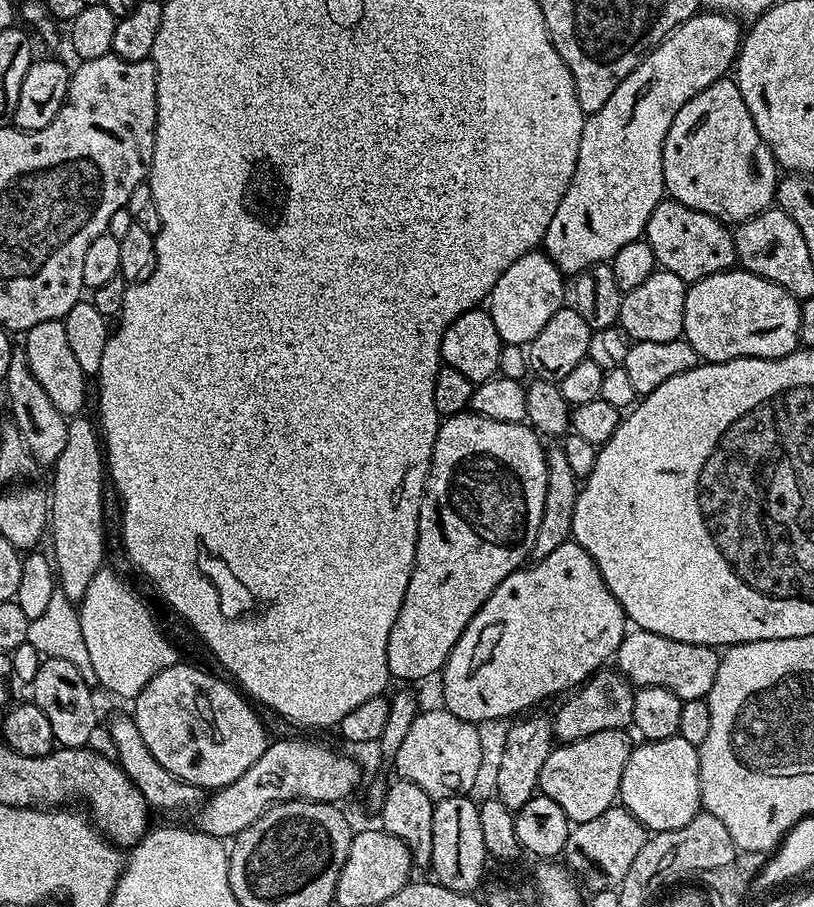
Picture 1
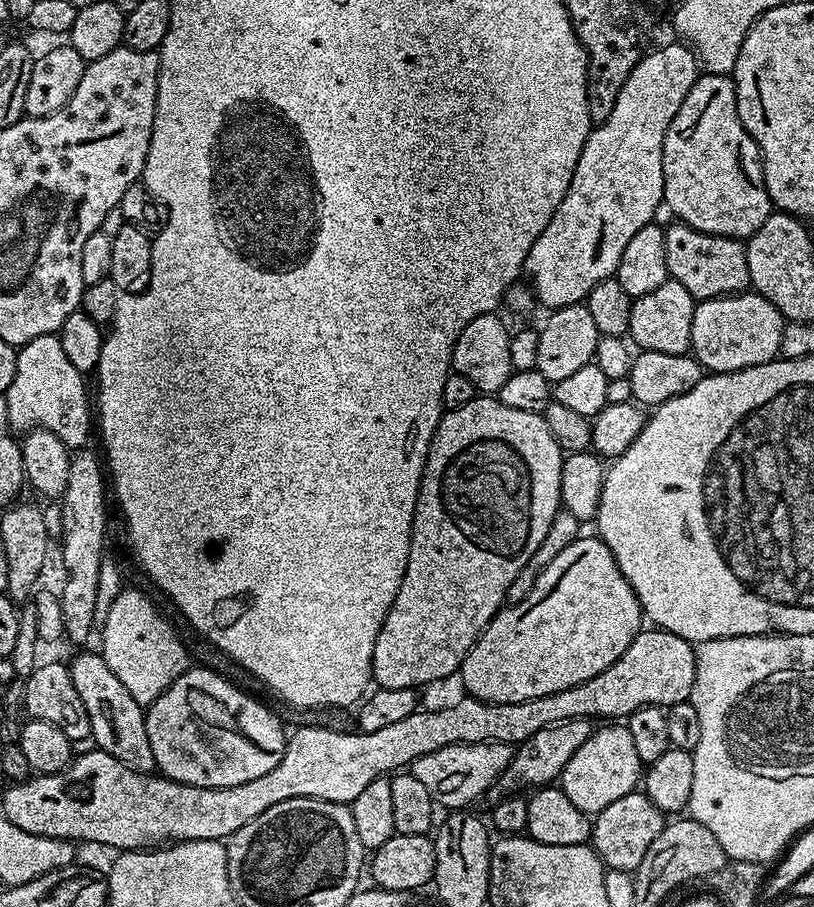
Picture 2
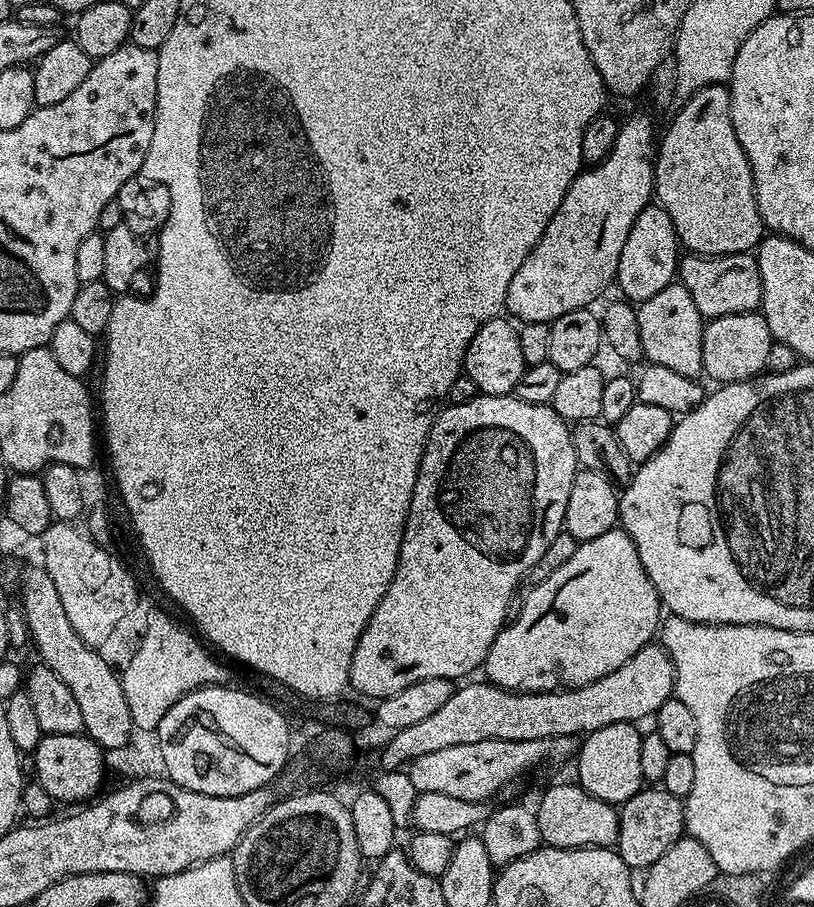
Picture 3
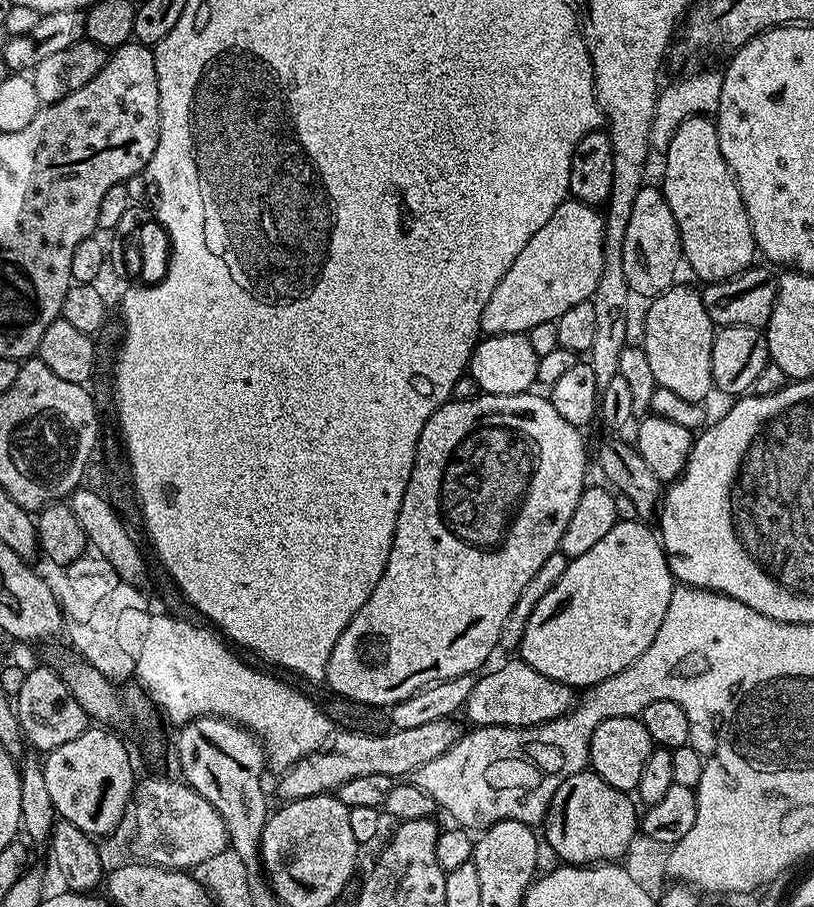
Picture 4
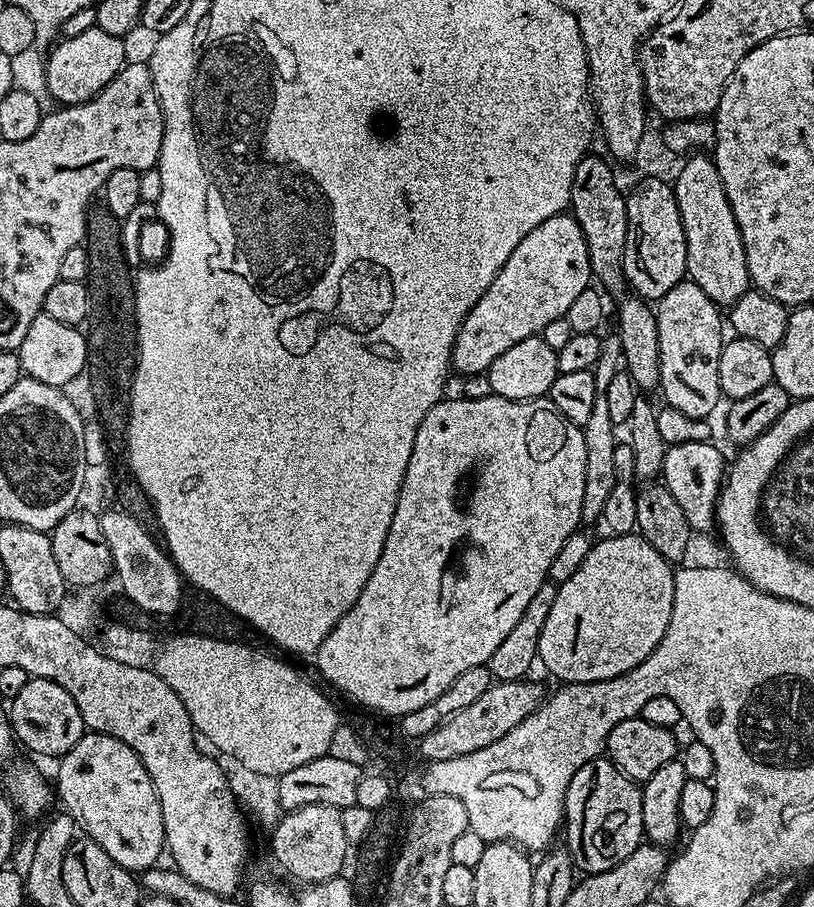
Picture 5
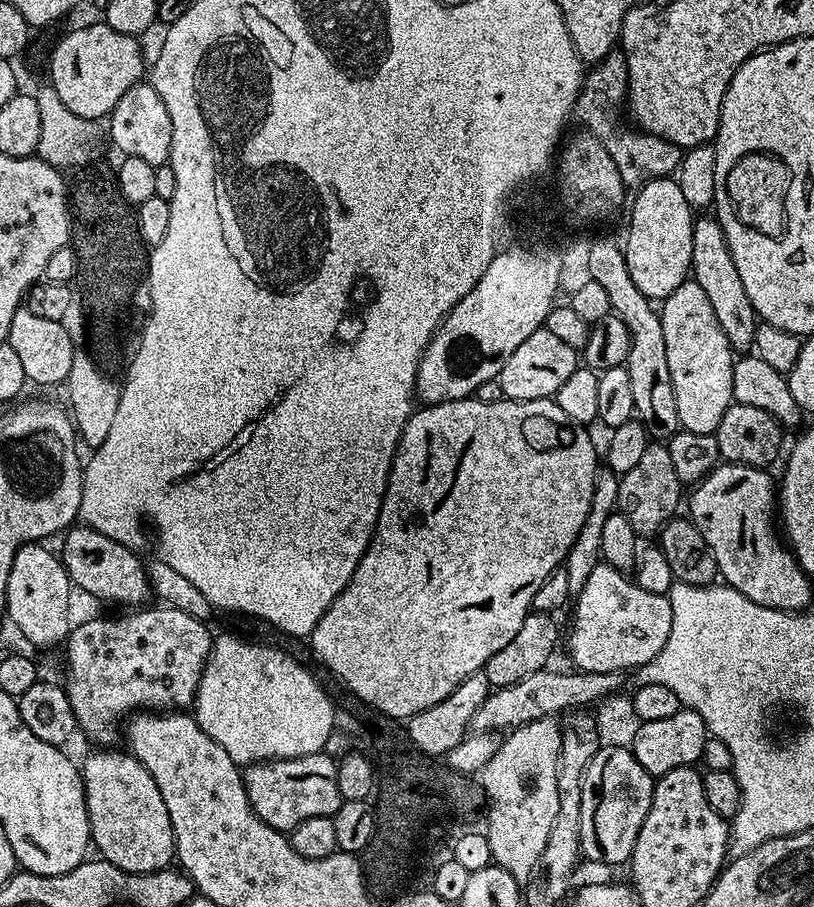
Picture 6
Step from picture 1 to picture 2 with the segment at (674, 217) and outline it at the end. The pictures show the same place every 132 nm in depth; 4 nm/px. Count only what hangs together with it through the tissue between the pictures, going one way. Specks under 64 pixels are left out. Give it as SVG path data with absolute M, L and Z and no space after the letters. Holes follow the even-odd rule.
M672 222L672 225L664 228L664 238L668 275L671 279L682 282L682 286L690 290L693 300L699 302L749 291L752 279L750 266L746 262L745 241L696 232L690 225L679 222Z

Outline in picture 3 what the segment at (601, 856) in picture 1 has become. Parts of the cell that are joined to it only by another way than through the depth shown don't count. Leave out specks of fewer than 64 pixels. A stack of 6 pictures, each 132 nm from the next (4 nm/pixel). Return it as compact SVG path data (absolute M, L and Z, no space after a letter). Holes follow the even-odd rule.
M644 786L635 792L625 804L619 805L620 825L618 838L614 845L620 853L622 862L626 862L629 870L647 870L670 846L685 835L684 800L670 794L662 786Z

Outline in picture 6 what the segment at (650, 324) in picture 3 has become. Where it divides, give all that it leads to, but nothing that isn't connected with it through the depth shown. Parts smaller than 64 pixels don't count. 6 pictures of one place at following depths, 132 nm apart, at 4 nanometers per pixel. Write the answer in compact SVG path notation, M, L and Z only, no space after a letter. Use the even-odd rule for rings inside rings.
M684 280L678 290L674 290L662 301L659 313L662 335L666 338L666 362L670 365L670 382L674 382L674 402L678 402L681 429L694 434L714 434L718 430L718 422L722 422L722 414L726 414L728 407L734 403L734 349L726 334L722 334L714 306L710 306L706 293L696 280Z

